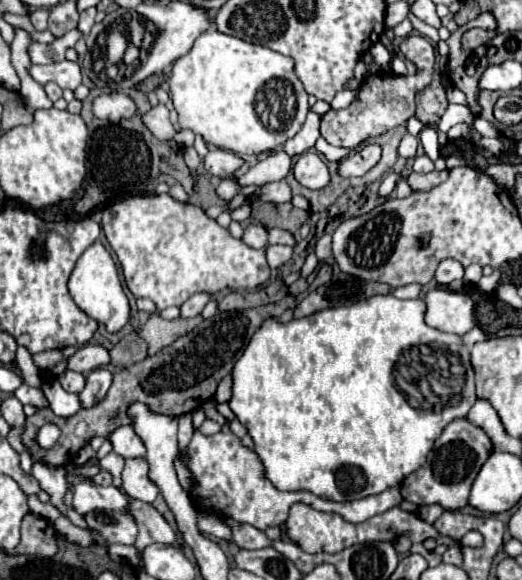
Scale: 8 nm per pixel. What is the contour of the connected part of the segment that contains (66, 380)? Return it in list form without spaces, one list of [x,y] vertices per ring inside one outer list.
[[[65,370],[57,380],[67,392],[75,392],[75,394],[79,394],[85,386],[85,376],[79,372],[73,372],[73,370]]]

